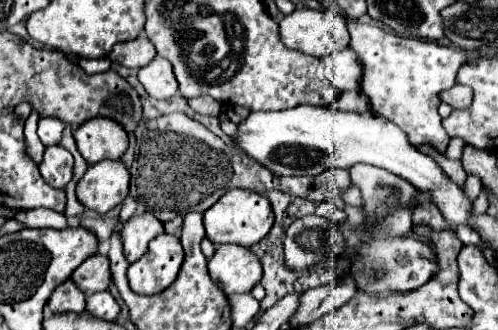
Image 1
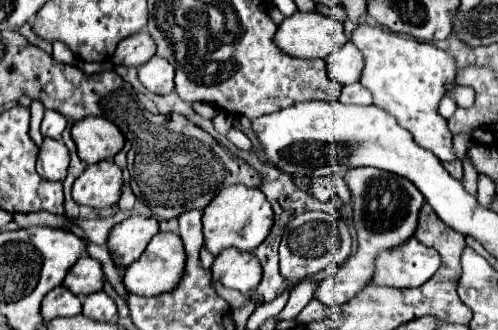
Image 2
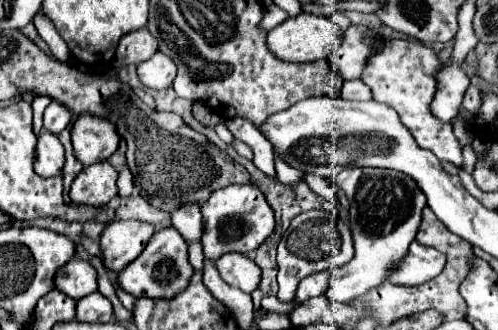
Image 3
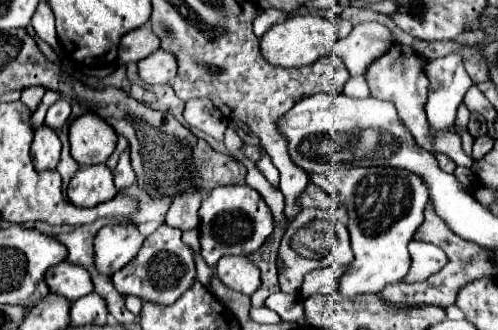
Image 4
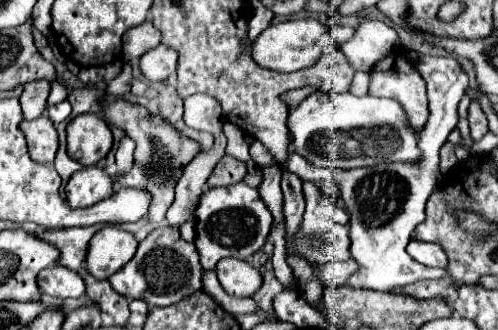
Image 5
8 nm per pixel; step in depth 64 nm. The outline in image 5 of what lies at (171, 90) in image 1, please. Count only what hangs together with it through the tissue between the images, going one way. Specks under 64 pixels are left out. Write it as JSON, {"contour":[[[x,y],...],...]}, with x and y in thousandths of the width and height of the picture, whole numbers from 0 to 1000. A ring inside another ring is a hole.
{"contour":[[[317,133],[281,176],[281,206],[297,242],[333,242],[353,218],[357,170],[349,145]]]}

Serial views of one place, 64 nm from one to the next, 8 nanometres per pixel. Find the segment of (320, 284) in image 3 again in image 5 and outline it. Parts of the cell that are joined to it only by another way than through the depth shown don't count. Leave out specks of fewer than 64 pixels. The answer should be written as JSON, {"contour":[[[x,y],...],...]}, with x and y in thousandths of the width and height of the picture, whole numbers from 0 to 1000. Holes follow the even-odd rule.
{"contour":[[[695,788],[691,800],[667,794],[667,800],[655,800],[647,818],[639,818],[635,836],[643,842],[643,855],[655,873],[679,873],[683,861],[695,861],[699,836],[707,836],[711,818],[715,818],[715,794],[711,788]]]}

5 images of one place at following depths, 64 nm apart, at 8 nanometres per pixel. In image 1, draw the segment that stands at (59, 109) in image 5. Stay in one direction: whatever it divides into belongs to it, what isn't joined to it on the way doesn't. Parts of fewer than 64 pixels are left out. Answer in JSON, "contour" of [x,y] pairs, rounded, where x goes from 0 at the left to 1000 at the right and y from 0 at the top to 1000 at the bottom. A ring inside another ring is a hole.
{"contour":[[[104,352],[80,358],[80,370],[76,370],[76,412],[88,430],[88,442],[116,436],[124,418],[124,394],[129,394],[129,370],[112,364]]]}

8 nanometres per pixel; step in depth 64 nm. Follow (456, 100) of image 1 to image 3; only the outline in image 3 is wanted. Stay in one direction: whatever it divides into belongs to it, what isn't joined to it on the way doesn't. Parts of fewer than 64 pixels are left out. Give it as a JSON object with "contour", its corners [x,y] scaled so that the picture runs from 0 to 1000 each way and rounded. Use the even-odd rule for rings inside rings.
{"contour":[[[944,261],[932,285],[932,303],[928,303],[928,327],[940,333],[940,339],[960,339],[964,333],[964,273],[956,261]]]}

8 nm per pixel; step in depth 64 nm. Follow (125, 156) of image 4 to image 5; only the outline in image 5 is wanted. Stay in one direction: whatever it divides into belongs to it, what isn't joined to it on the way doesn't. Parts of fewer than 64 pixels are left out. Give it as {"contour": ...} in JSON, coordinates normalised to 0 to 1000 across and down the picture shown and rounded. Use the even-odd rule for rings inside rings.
{"contour":[[[249,406],[245,424],[237,430],[237,455],[233,455],[233,515],[237,515],[237,527],[245,527],[261,509],[265,467],[269,467],[269,430],[257,418],[257,406]]]}

